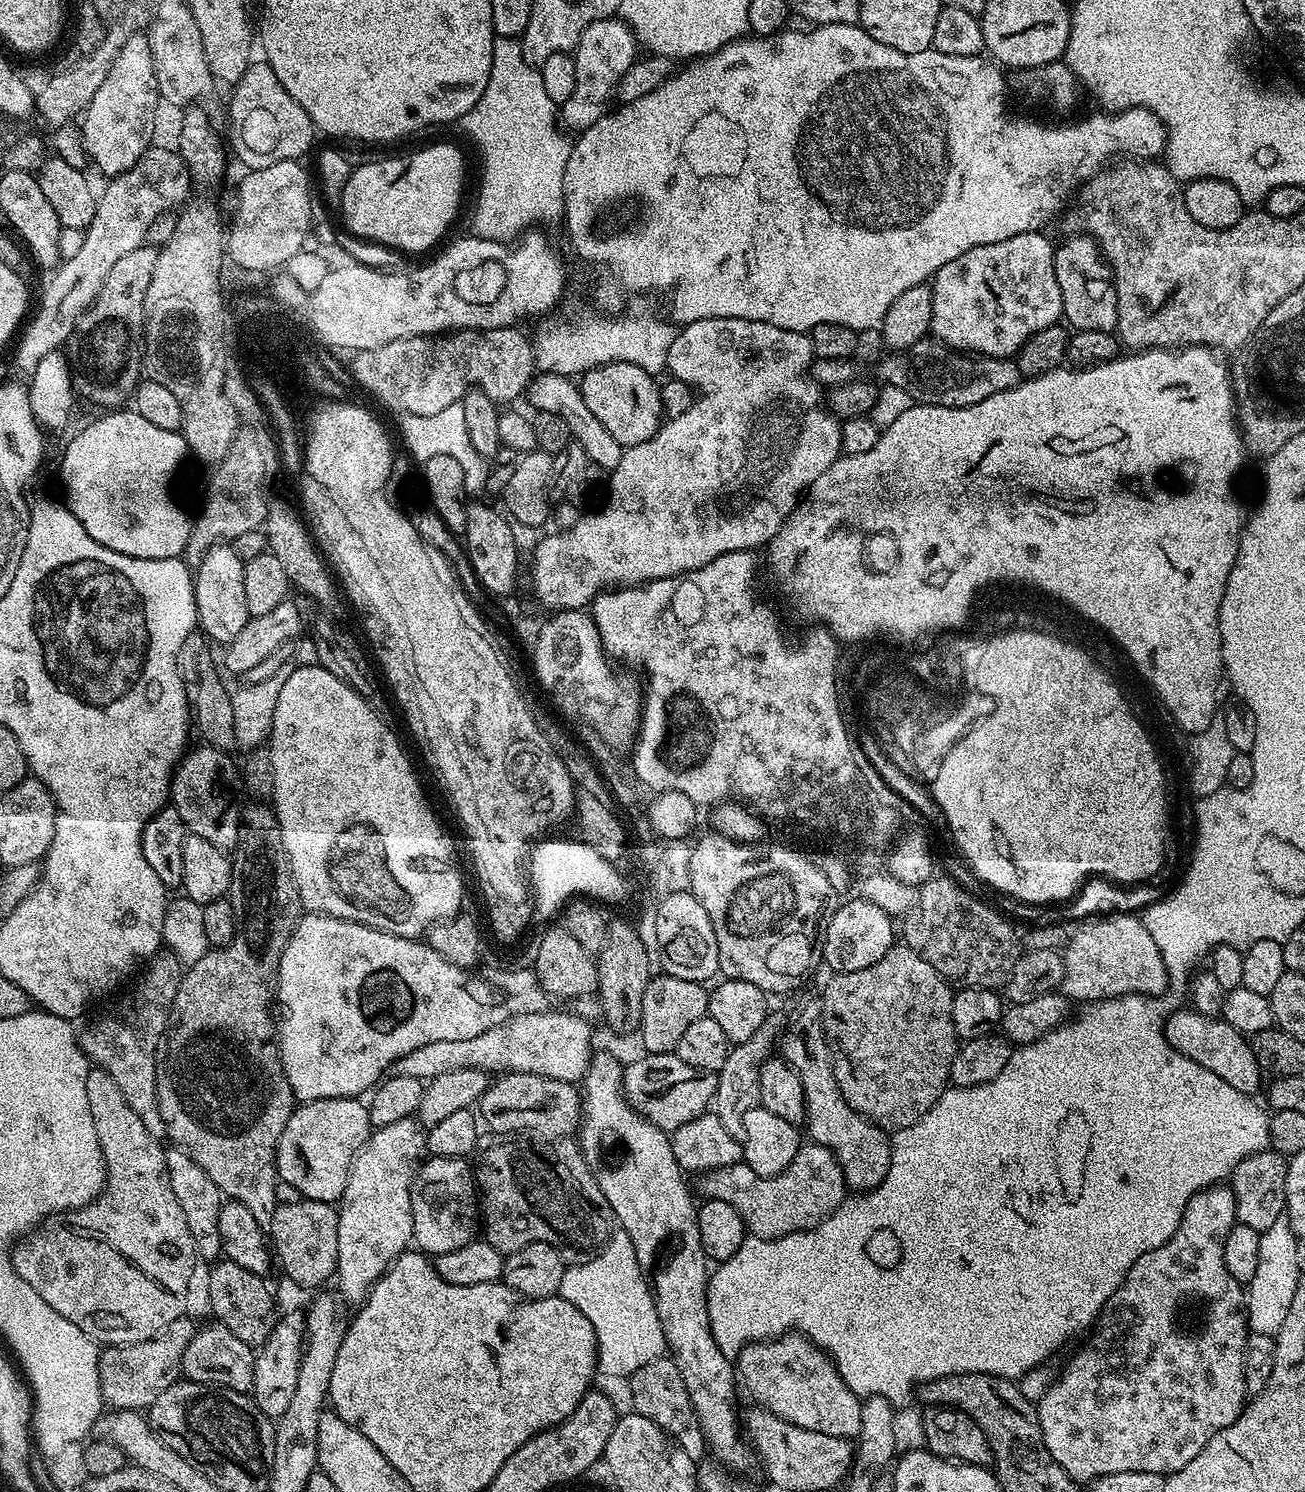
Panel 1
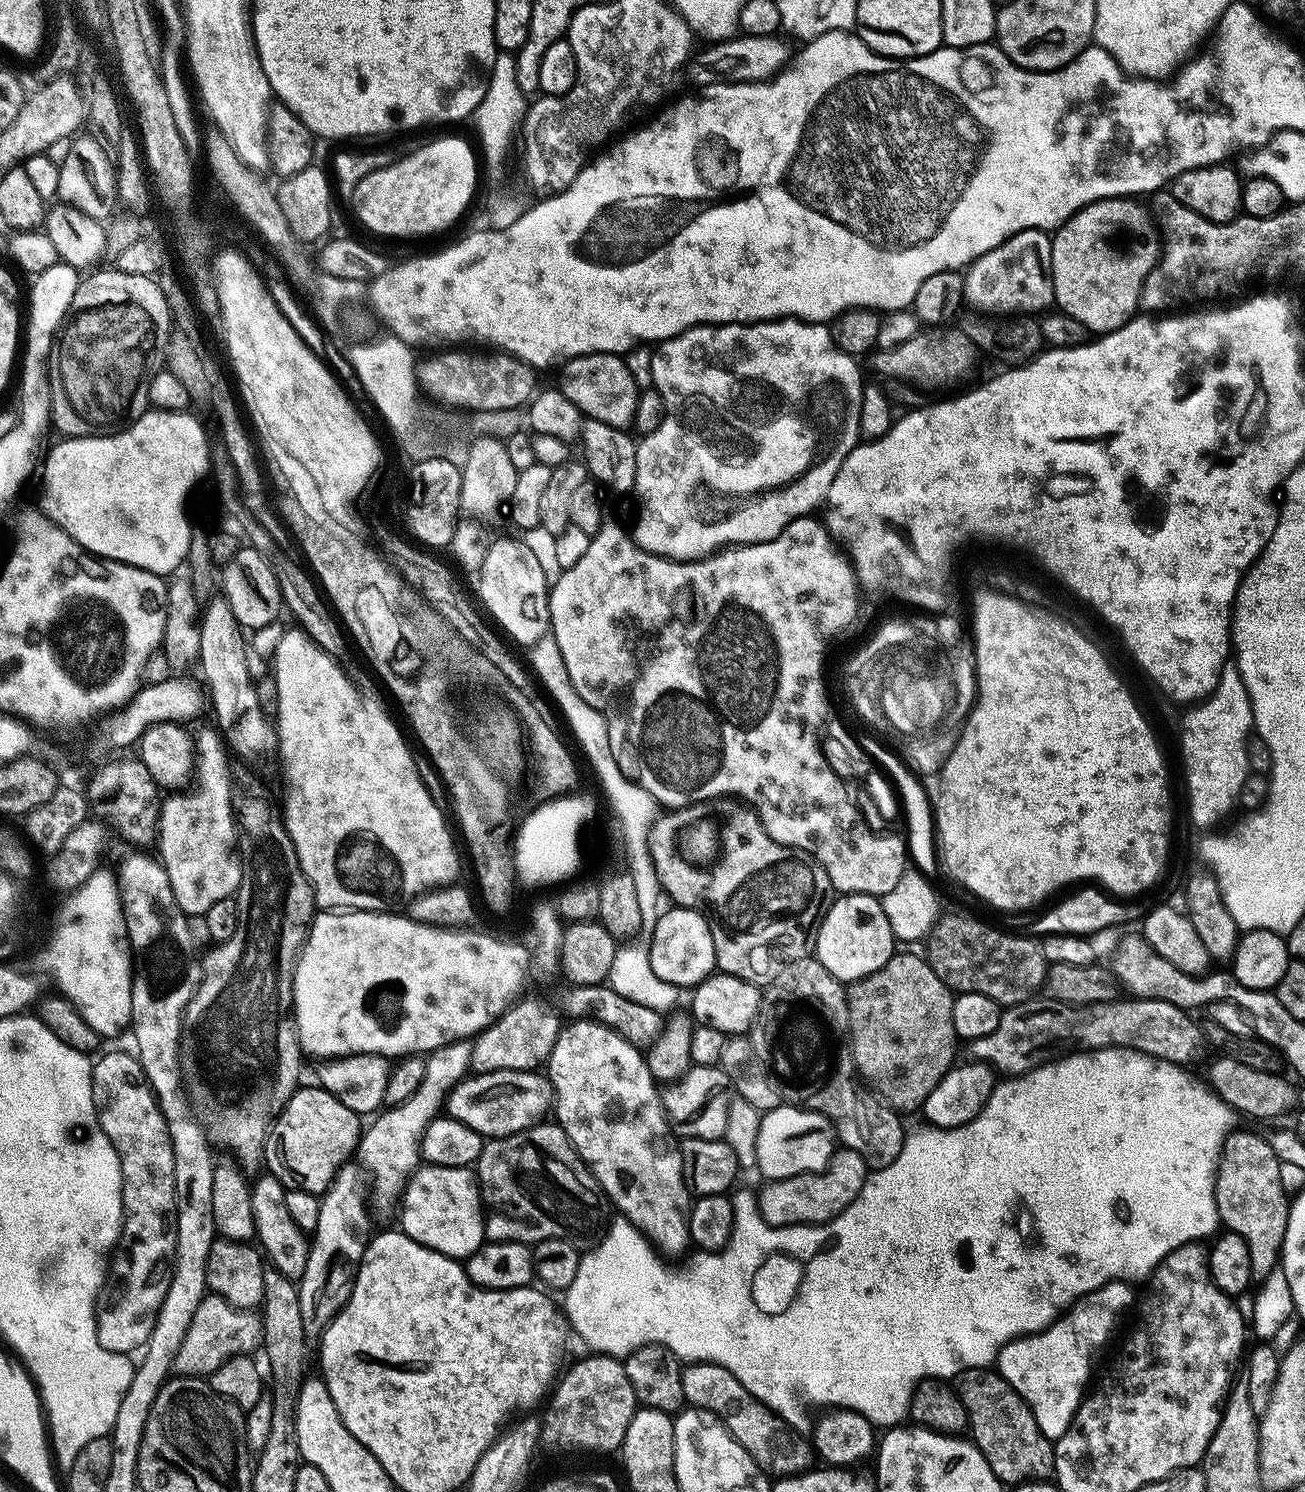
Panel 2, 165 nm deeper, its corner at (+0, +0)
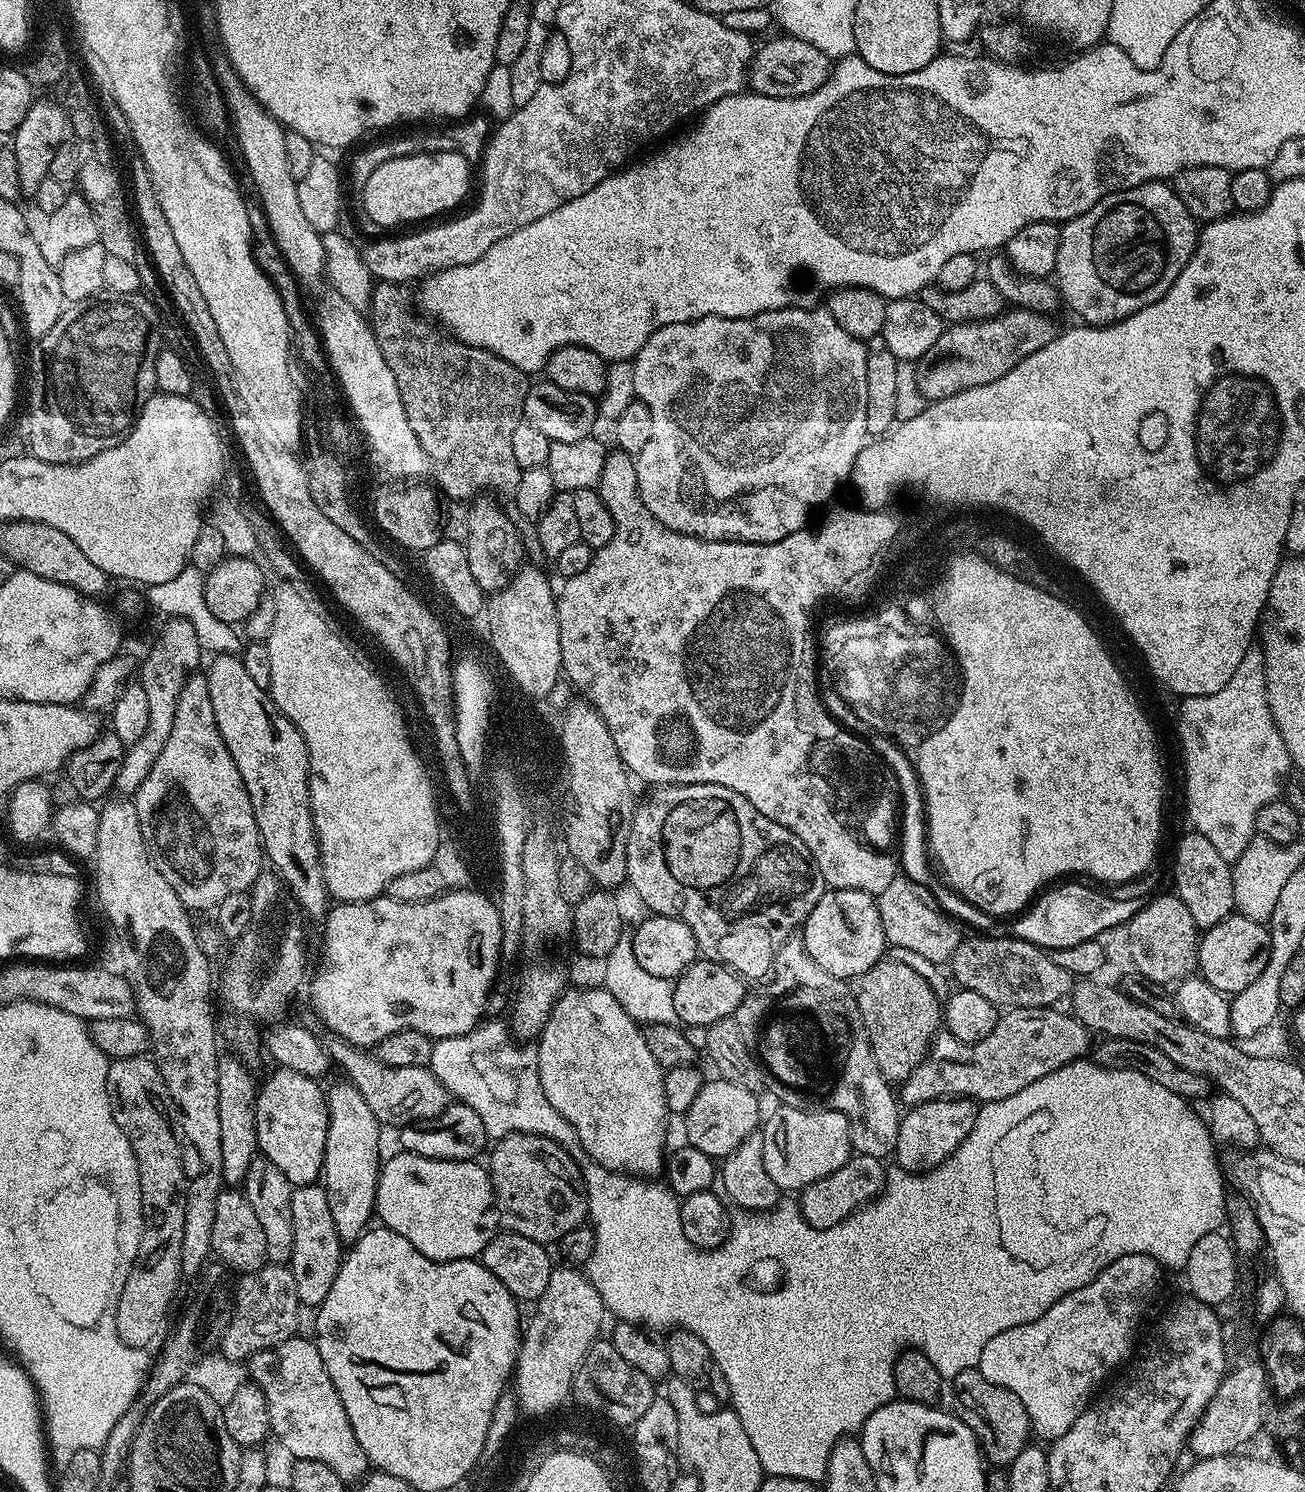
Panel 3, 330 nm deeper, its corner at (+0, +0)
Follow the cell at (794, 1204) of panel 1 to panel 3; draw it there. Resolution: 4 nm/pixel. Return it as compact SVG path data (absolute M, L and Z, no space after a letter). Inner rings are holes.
M853 1154L834 1174L826 1174L826 1178L818 1178L810 1186L799 1193L800 1214L812 1228L829 1228L838 1222L848 1219L865 1204L872 1203L884 1189L886 1179L885 1161L879 1156L862 1156Z

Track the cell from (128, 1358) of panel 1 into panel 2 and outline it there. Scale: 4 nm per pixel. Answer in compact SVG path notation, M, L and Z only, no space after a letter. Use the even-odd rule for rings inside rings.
M208 1294L198 1310L194 1310L194 1318L190 1318L190 1330L186 1330L186 1338L182 1338L182 1346L178 1346L172 1366L179 1375L208 1378L231 1356L255 1353L255 1348L257 1351L261 1344L261 1317L255 1311L235 1308L221 1296Z

